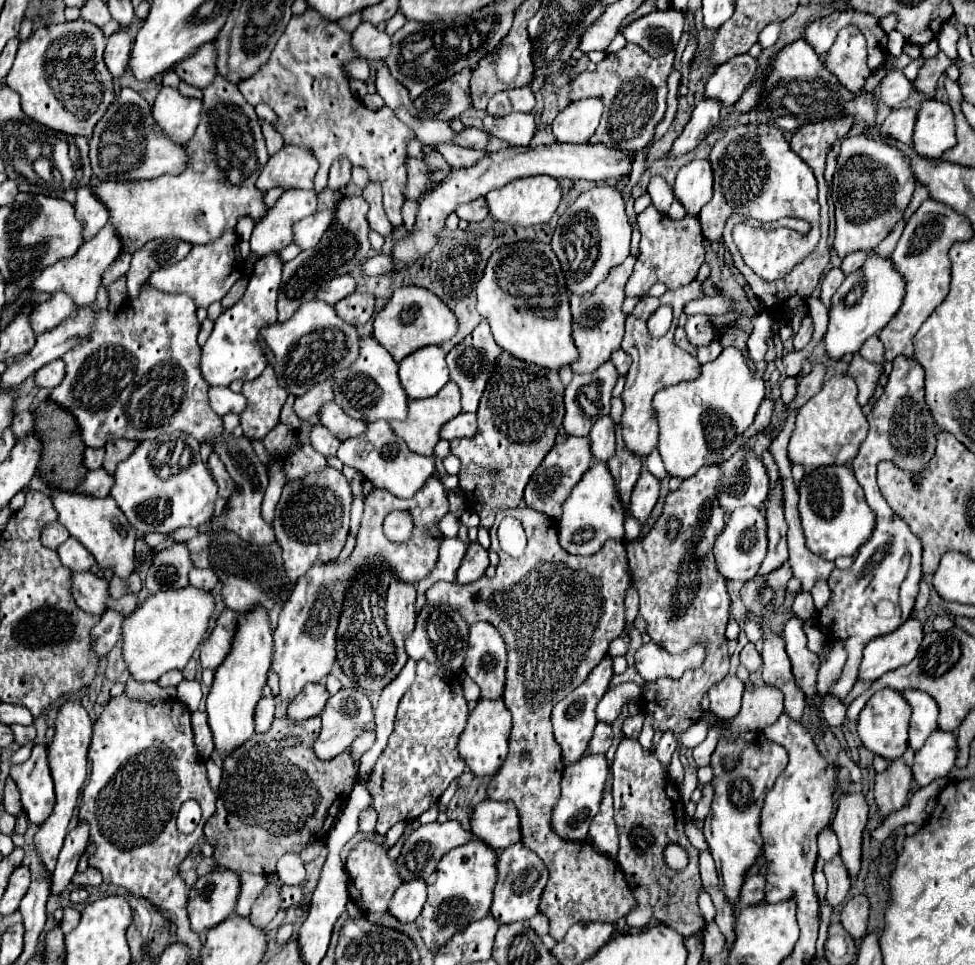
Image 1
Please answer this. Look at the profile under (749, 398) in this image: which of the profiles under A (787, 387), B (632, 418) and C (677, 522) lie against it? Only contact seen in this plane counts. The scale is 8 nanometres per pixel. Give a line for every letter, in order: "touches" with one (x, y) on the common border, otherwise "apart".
A: apart
B: touches (663, 388)
C: touches (701, 468)

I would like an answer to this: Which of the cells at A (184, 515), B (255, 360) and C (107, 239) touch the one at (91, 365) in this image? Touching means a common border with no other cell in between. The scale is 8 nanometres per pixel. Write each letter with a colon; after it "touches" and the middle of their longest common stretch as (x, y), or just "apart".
A: touches (173, 432)
B: touches (200, 368)
C: touches (97, 296)

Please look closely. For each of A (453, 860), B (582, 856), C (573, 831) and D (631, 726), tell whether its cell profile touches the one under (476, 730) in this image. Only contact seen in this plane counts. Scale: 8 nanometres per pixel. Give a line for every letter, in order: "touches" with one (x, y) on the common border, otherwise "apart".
A: apart
B: touches (508, 739)
C: apart
D: apart

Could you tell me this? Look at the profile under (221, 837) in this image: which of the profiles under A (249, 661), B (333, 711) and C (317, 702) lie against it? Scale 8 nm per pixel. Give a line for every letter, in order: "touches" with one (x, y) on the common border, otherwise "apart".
A: touches (238, 747)
B: touches (316, 740)
C: touches (301, 720)

